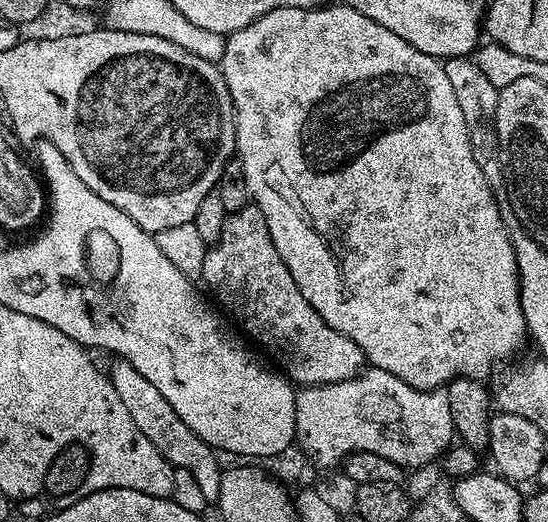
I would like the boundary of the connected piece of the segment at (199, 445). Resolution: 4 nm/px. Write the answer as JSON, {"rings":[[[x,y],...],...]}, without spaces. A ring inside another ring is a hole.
{"rings":[[[115,358],[112,361],[111,369],[106,369],[105,375],[110,380],[113,390],[117,390],[117,398],[121,398],[125,410],[129,410],[133,422],[137,422],[137,430],[141,430],[141,434],[145,434],[145,438],[149,438],[149,442],[157,446],[159,453],[169,461],[172,468],[189,470],[189,474],[193,474],[193,479],[197,481],[201,494],[209,502],[215,502],[218,490],[221,489],[224,471],[221,465],[219,466],[220,457],[216,449],[210,448],[205,441],[197,438],[197,434],[193,434],[193,430],[189,430],[189,426],[185,426],[185,422],[177,418],[177,410],[173,410],[173,406],[165,402],[161,390],[157,390],[157,386],[153,386],[149,378],[141,378],[141,374],[137,374],[137,370],[133,370],[133,366],[129,366],[127,360]]]}

